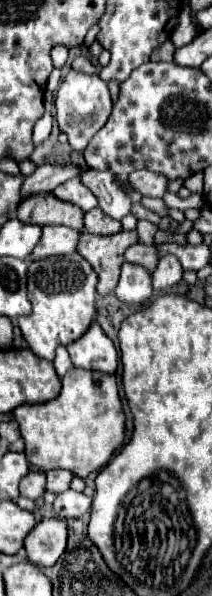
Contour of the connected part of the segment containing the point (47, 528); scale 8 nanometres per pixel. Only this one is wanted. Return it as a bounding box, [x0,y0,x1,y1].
[24,520,66,566]

